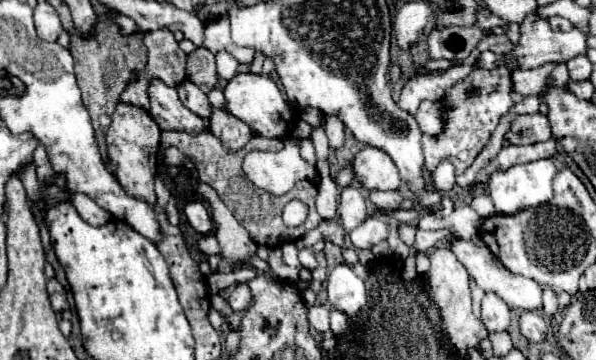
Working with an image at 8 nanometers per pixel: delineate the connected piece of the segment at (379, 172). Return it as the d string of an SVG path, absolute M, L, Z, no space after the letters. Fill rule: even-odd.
M365 146L357 152L353 158L353 172L367 190L397 190L401 186L397 166L389 154L373 146Z

